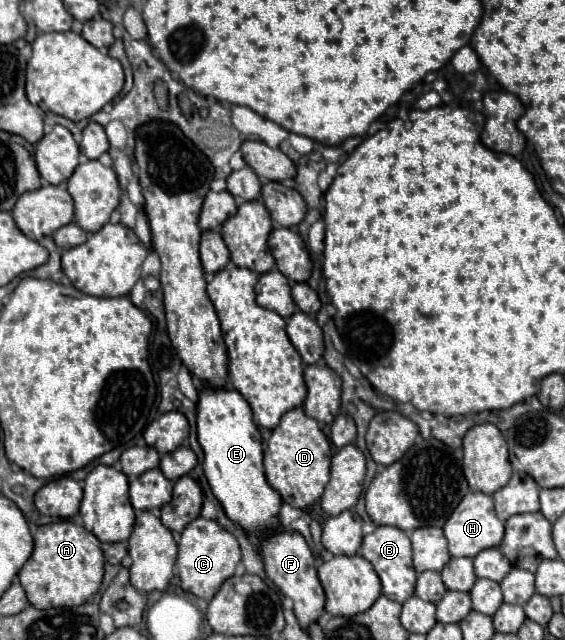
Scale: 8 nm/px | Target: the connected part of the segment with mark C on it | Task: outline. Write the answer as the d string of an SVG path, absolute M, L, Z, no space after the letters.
M198 516L182 530L182 538L178 542L178 560L176 560L178 576L182 580L182 590L192 592L194 596L210 602L212 596L222 586L222 582L234 574L238 562L240 562L238 540L228 530L224 530L216 520L206 520Z

